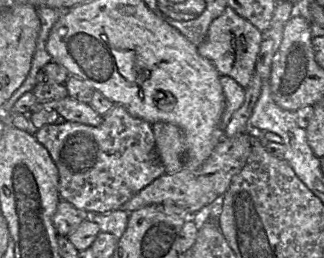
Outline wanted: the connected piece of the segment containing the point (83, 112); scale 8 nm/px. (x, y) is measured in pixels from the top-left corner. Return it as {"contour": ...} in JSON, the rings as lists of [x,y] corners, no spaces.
{"contour":[[[69,96],[60,100],[37,102],[30,108],[28,116],[42,110],[56,111],[68,122],[75,122],[94,127],[99,126],[103,121],[103,117],[89,104],[78,102]]]}

